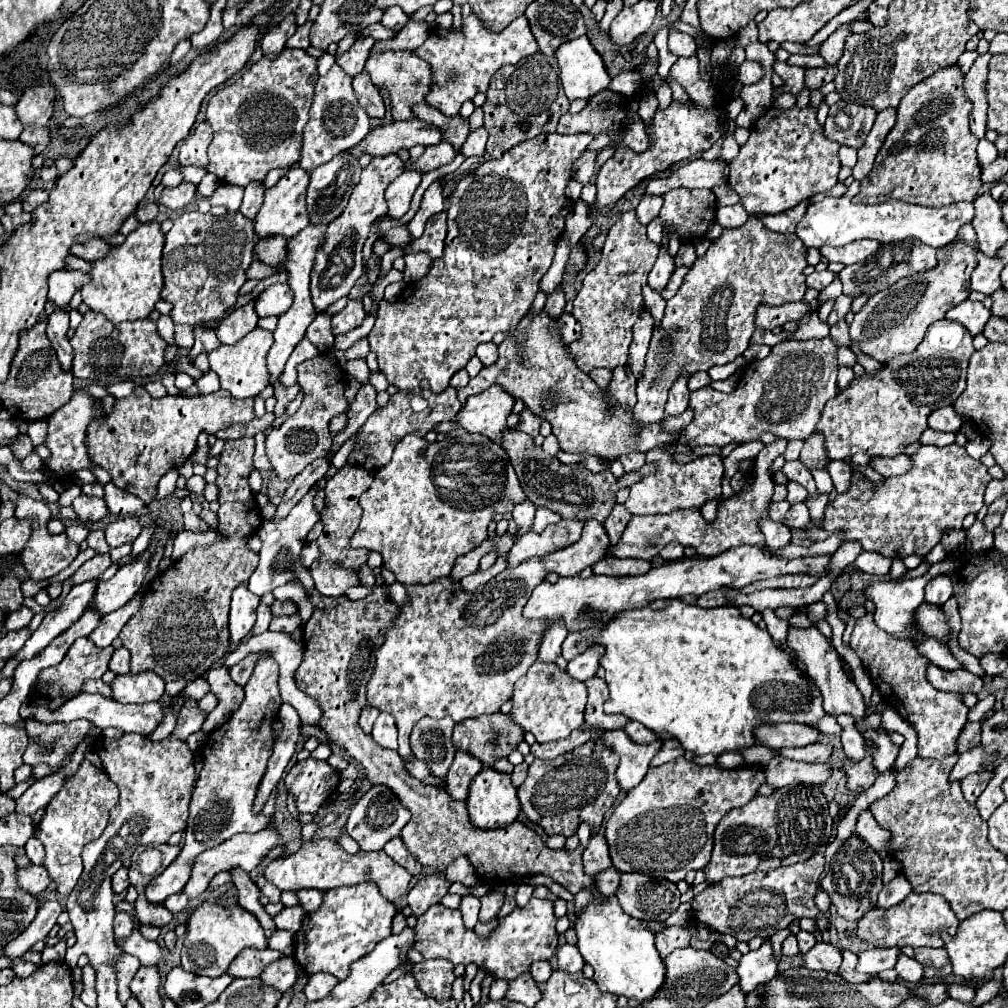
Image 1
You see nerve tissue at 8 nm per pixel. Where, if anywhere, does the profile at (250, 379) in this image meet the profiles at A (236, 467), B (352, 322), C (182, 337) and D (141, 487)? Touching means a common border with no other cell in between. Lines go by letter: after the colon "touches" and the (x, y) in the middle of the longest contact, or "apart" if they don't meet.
A: apart
B: apart
C: apart
D: touches (234, 396)

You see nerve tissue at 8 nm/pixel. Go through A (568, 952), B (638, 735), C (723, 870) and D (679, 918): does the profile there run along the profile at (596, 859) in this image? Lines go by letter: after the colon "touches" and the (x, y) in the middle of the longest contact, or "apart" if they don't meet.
A: apart
B: apart
C: apart
D: apart

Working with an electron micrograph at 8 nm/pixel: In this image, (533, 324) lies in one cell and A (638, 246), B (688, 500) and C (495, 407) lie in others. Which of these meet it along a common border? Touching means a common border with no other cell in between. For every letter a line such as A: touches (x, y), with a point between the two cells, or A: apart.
A: touches (575, 361)
B: touches (653, 449)
C: touches (487, 388)

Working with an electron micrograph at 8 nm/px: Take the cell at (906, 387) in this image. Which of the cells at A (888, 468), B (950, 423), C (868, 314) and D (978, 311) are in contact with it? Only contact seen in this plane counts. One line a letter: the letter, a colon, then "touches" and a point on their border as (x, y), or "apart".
A: touches (887, 456)
B: touches (936, 410)
C: touches (919, 343)
D: touches (960, 324)

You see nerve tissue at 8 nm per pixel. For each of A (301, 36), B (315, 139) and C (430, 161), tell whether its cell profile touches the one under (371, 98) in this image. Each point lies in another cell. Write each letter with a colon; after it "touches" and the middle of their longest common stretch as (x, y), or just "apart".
A: apart
B: touches (358, 100)
C: apart

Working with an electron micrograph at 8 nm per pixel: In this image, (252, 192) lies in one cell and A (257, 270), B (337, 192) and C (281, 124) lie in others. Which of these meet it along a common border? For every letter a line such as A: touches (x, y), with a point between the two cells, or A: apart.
A: apart
B: apart
C: touches (253, 180)

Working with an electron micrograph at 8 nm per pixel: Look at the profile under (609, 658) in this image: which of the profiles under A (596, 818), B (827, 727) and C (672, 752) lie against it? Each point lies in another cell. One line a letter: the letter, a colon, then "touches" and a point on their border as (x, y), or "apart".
A: apart
B: touches (818, 718)
C: touches (679, 742)

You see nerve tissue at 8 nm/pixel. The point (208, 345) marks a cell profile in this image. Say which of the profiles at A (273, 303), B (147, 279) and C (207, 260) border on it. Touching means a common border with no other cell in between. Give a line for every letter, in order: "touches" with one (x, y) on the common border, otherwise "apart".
A: apart
B: apart
C: touches (204, 328)

